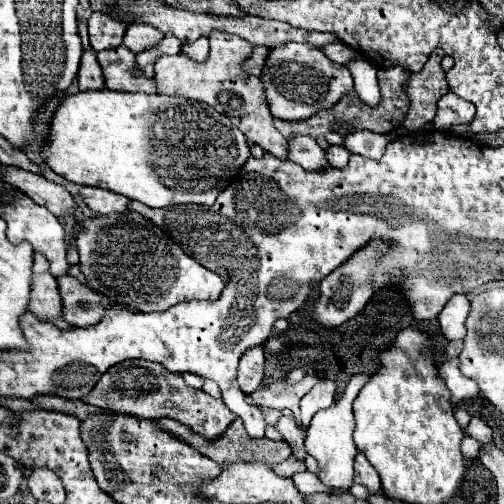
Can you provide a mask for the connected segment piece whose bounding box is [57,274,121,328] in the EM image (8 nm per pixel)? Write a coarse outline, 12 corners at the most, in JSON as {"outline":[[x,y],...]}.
{"outline":[[57,278],[65,320],[77,328],[99,324],[121,306],[85,278]]}

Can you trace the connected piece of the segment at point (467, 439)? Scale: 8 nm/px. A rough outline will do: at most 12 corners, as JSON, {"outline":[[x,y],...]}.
{"outline":[[469,434],[463,436],[461,452],[465,458],[475,458],[483,444]]}

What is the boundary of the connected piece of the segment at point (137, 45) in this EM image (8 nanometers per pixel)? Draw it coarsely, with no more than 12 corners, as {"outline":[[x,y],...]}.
{"outline":[[129,24],[123,46],[133,54],[163,34],[149,24]]}

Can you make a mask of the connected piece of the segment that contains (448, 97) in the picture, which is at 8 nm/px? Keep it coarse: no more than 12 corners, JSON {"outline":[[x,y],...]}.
{"outline":[[449,92],[439,100],[437,130],[469,124],[475,106]]}

